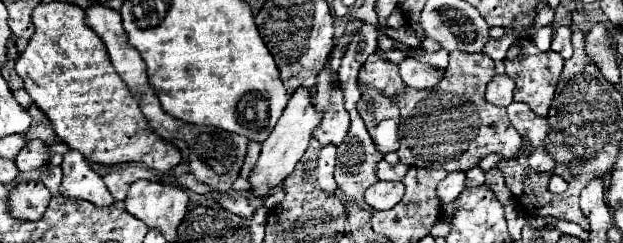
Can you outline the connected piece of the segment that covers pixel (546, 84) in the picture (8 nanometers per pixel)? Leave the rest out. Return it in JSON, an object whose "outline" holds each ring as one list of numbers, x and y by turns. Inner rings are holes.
{"outline":[[519,38,509,50,503,60,505,72,515,80,515,96,513,100,525,102,537,116,547,116,555,86,559,82,563,70,563,58,557,52,541,52,531,38]]}

